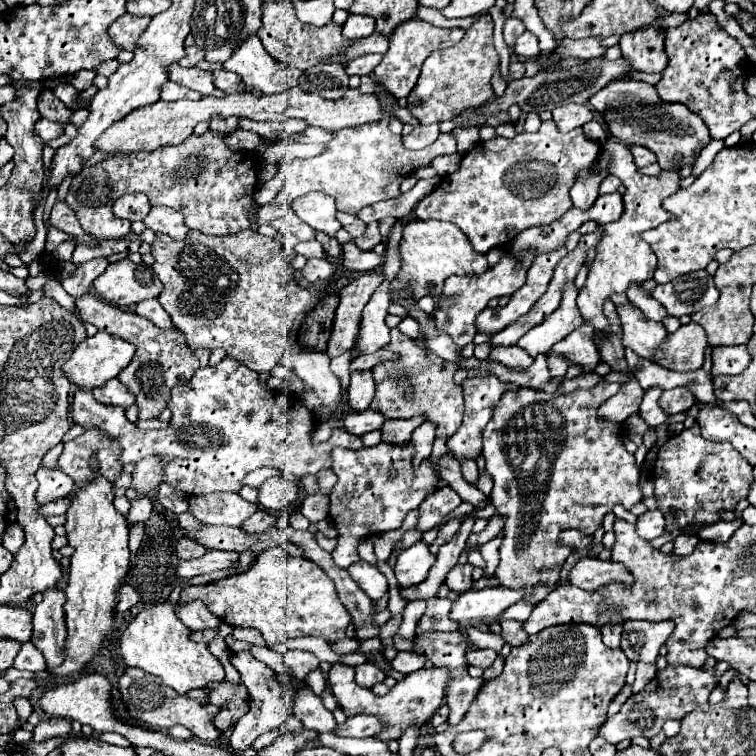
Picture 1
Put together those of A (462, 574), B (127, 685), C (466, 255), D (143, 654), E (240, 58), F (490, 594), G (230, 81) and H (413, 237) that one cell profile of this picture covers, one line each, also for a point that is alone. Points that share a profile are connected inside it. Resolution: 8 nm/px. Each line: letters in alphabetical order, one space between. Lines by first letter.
A
B
C H
D
E
F
G

